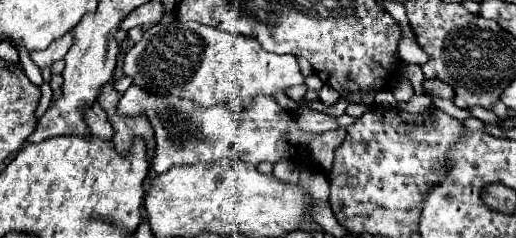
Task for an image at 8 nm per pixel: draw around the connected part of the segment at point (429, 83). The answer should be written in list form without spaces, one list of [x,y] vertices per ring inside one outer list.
[[[425,80],[423,88],[425,88],[425,94],[431,98],[447,98],[447,100],[453,98],[453,88],[449,88],[441,80]]]

